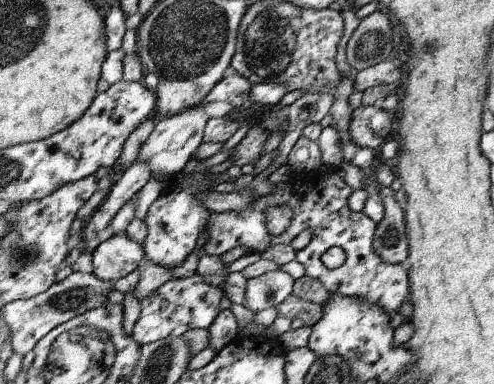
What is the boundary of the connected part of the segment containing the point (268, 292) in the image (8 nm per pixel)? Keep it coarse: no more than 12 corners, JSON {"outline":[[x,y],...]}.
{"outline":[[288,272],[247,280],[244,307],[259,312],[293,292]]}

